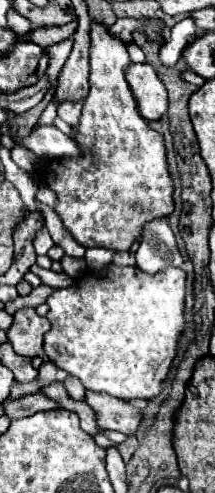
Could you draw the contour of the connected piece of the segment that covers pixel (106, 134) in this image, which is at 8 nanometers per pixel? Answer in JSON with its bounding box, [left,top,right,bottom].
[39,20,173,250]

